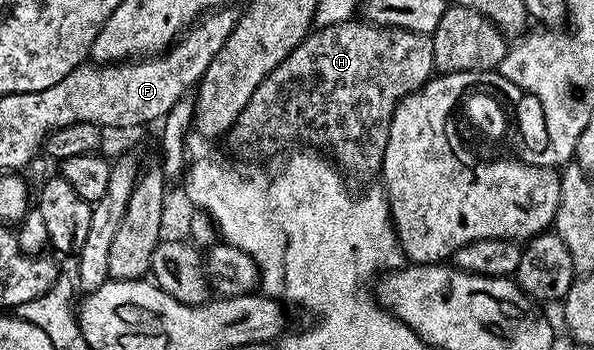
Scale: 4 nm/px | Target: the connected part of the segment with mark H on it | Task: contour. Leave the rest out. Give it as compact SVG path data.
M360 18L325 24L309 31L304 41L250 94L246 110L238 114L230 140L248 148L276 152L287 144L311 146L323 150L338 165L345 177L372 180L381 175L386 146L390 142L390 122L402 98L417 92L434 75L434 46L426 32L411 32L401 28L379 28Z

